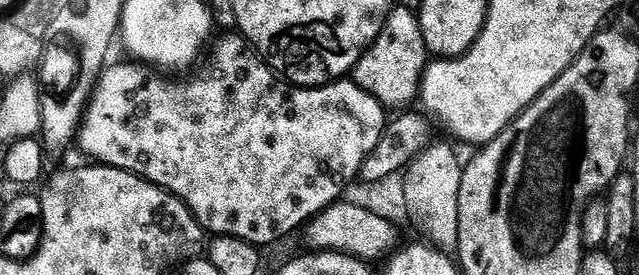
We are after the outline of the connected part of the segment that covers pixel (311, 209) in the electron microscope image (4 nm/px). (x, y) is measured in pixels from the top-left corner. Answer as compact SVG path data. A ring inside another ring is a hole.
M238 32L227 34L211 50L211 59L207 62L207 70L199 74L199 78L191 78L188 82L174 82L171 78L162 78L158 69L147 64L131 64L135 66L108 65L97 83L99 96L99 158L105 166L118 170L128 170L146 178L155 186L175 194L191 209L191 215L204 231L212 230L212 235L233 236L254 246L266 248L274 238L287 234L307 224L316 214L326 210L343 197L347 183L360 177L364 160L377 147L383 131L389 123L388 111L377 99L362 88L354 80L336 80L326 86L314 88L292 88L282 77L279 77L254 50L251 43Z

